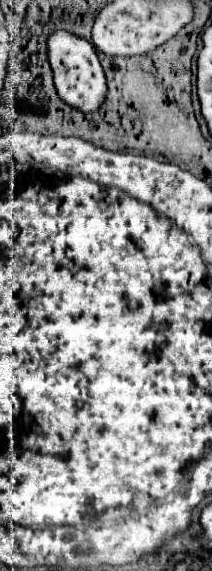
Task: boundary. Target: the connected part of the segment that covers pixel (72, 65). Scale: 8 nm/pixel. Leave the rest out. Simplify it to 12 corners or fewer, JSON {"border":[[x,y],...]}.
{"border":[[66,30],[48,36],[58,96],[100,108],[106,78],[96,48]]}

